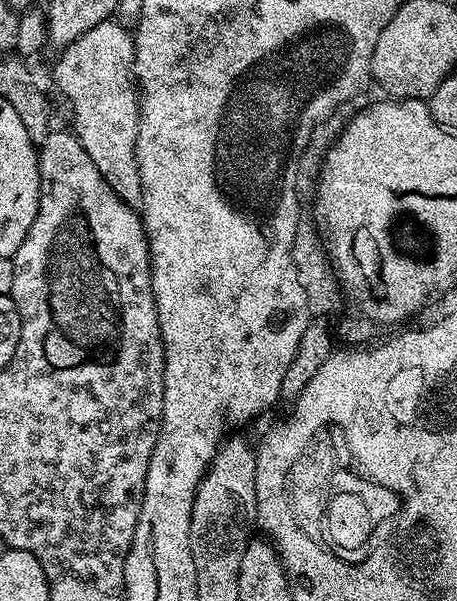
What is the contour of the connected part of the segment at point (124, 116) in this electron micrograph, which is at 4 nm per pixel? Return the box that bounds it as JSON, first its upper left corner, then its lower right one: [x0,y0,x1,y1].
[55,22,141,203]

